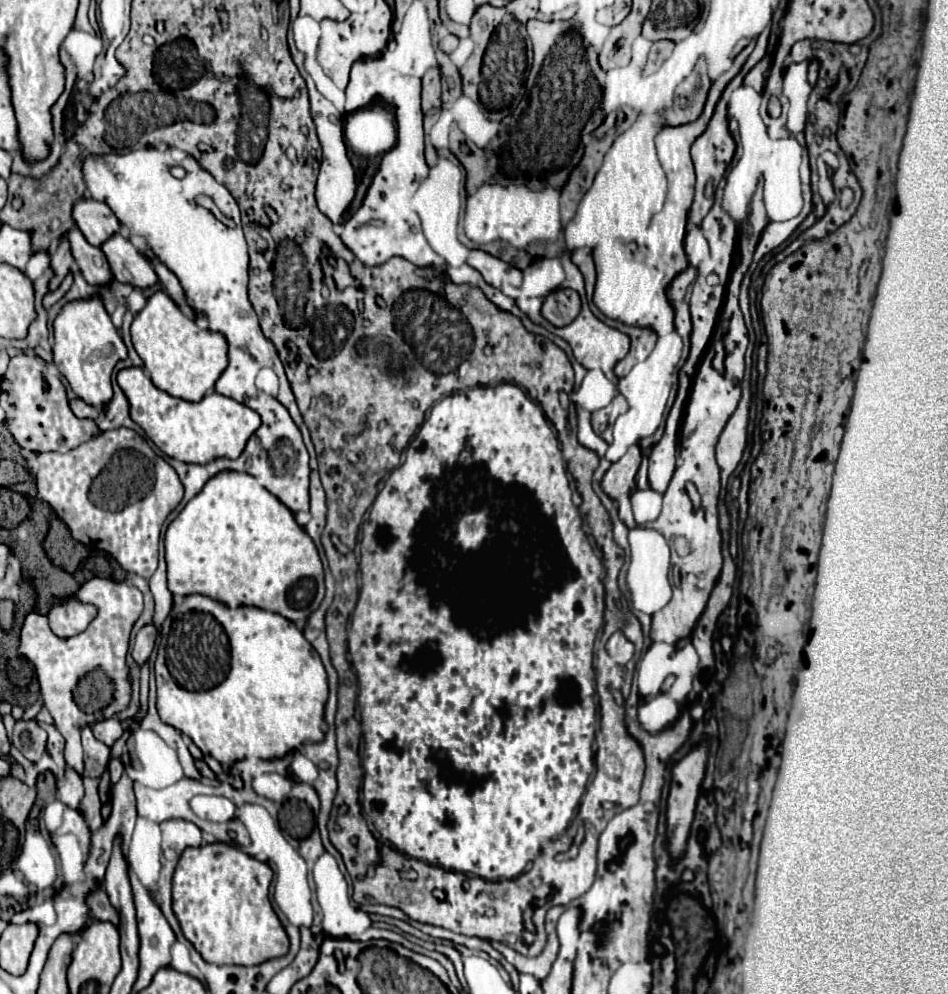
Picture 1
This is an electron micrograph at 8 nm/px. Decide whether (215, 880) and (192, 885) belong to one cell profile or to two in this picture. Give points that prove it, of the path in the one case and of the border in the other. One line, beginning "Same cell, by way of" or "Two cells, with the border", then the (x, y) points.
Same cell, by way of (202, 892)

